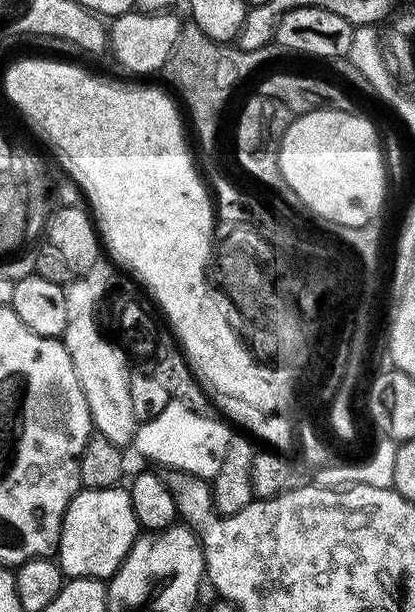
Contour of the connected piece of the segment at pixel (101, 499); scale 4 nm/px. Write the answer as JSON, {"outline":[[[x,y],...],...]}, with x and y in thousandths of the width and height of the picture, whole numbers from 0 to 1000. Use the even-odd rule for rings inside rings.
{"outline":[[[272,794],[239,801],[190,801],[188,809],[164,824],[164,837],[149,851],[149,868],[135,900],[135,920],[161,946],[241,944],[263,948],[289,930],[296,915],[308,908],[318,889],[337,871],[328,837],[318,837],[318,817],[311,799]]]}

